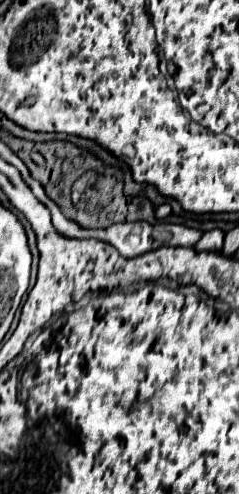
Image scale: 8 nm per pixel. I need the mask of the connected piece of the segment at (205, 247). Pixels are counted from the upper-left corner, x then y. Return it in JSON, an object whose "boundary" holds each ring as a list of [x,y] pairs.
{"boundary":[[[213,229],[213,231],[203,233],[203,237],[195,245],[195,249],[201,249],[201,251],[221,251],[221,245],[223,245],[223,231],[221,229]]]}

